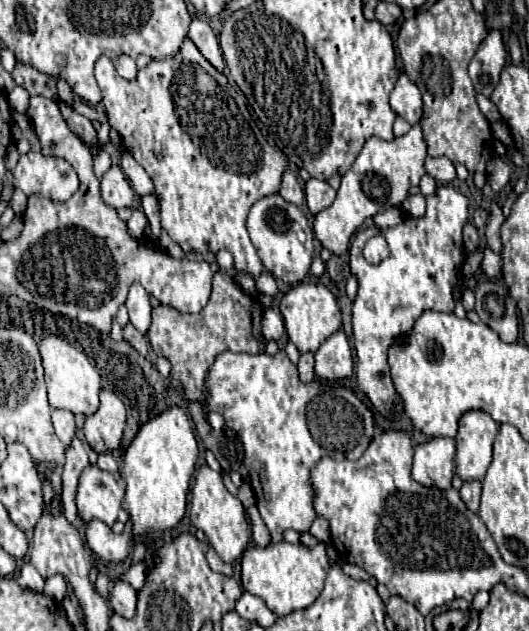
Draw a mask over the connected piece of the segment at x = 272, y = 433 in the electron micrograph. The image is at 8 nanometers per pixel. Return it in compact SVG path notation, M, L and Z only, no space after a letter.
M222 352L210 368L206 388L210 390L206 408L210 412L222 414L226 424L234 428L242 440L244 464L250 470L250 484L256 496L256 506L272 534L272 540L280 542L282 532L288 528L296 532L310 530L310 524L316 518L312 508L312 488L308 482L310 466L314 466L314 462L324 456L332 456L338 460L360 458L374 434L372 412L344 386L332 386L320 378L312 380L310 384L302 384L298 380L296 366L288 360L284 352L278 352L276 356Z

